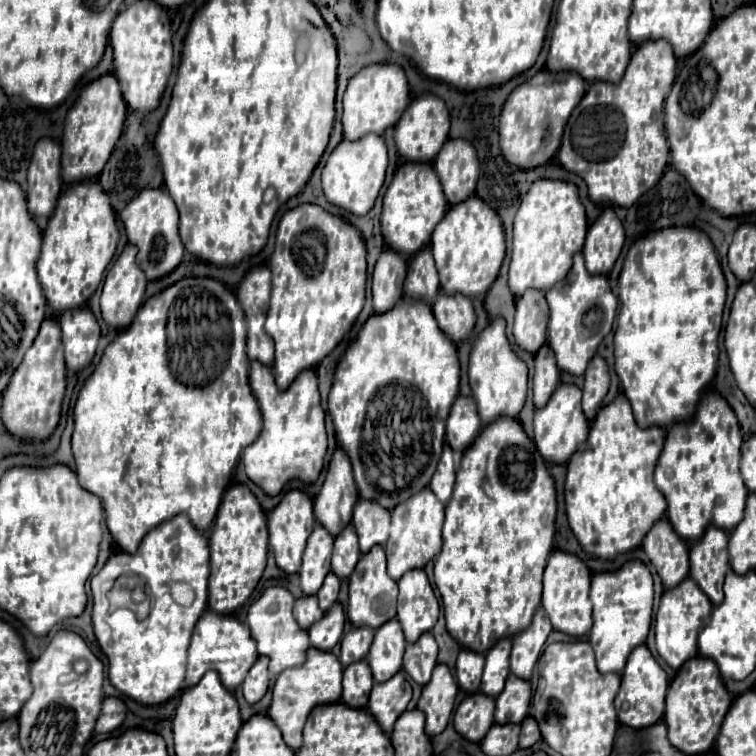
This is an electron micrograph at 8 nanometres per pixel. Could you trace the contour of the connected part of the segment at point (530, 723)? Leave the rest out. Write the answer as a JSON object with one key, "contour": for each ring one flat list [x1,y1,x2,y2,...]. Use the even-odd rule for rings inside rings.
{"contour":[[527,717,527,719,521,723,519,749,529,749,529,747,533,747,539,739,541,739,541,733,539,733,539,727,537,727,535,719,533,719,533,717]]}

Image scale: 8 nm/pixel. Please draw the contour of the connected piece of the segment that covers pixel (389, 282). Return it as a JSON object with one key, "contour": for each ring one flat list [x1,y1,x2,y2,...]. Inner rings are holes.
{"contour":[[387,249,377,259,373,271,373,307,375,313,385,313,403,297,403,281,407,275,407,261,403,255]]}

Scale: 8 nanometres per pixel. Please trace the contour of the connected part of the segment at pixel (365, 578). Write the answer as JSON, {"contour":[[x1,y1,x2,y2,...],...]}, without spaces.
{"contour":[[373,547,367,555,363,555,349,577,347,619,353,627,371,627,377,629,383,623,395,617,395,601,397,601,397,583,385,571,385,551,383,547]]}

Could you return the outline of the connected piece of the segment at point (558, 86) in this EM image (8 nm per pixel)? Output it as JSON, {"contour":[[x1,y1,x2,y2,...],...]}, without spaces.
{"contour":[[539,71,533,79,515,87,499,119,499,147,507,163,523,167,523,171,547,165,557,155,565,123,585,95,585,89,587,85,579,75,569,73,567,79,555,79,549,71]]}

